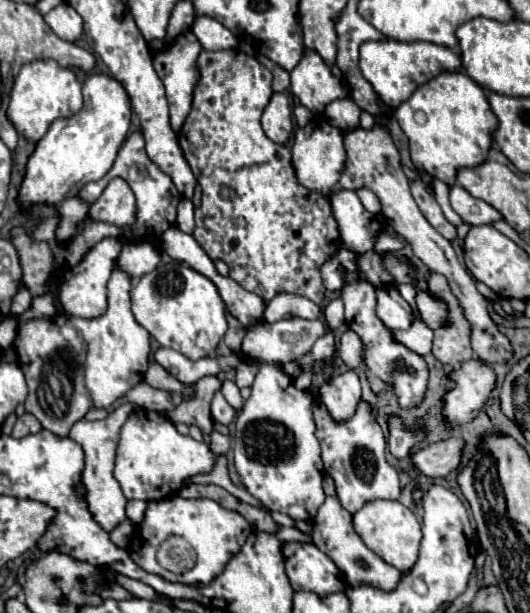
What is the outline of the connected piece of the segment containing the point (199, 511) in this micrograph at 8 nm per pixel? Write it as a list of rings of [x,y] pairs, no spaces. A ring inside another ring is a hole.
[[[174,495],[160,501],[148,501],[148,511],[144,513],[144,519],[134,529],[132,543],[128,545],[128,553],[134,559],[134,563],[140,565],[144,571],[156,573],[166,581],[184,583],[184,585],[208,585],[224,571],[230,557],[236,551],[240,551],[250,531],[252,525],[240,513],[232,509],[224,509],[212,499],[184,499],[180,495]],[[172,535],[186,539],[196,551],[196,565],[182,575],[176,575],[160,567],[160,563],[156,561],[158,547],[162,545],[164,539]]]

